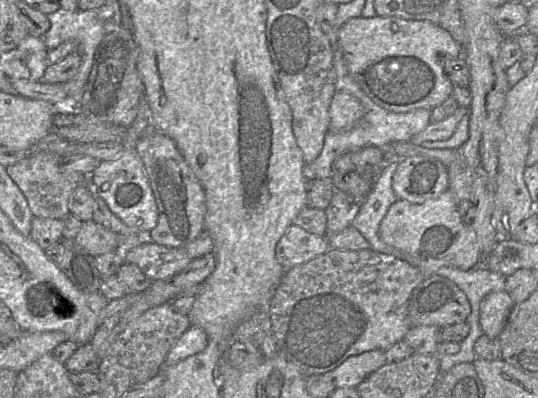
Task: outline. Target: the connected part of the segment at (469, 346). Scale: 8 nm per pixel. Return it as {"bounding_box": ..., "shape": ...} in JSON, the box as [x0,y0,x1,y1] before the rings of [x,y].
{"bounding_box":[434,264,507,373],"shape":[[[483,264],[469,270],[444,266],[437,269],[434,274],[454,282],[465,293],[471,306],[471,313],[465,321],[469,324],[470,331],[460,342],[460,350],[439,358],[440,373],[444,373],[458,363],[474,362],[474,344],[483,335],[480,326],[480,303],[489,293],[505,290],[507,276],[491,271]]]}

